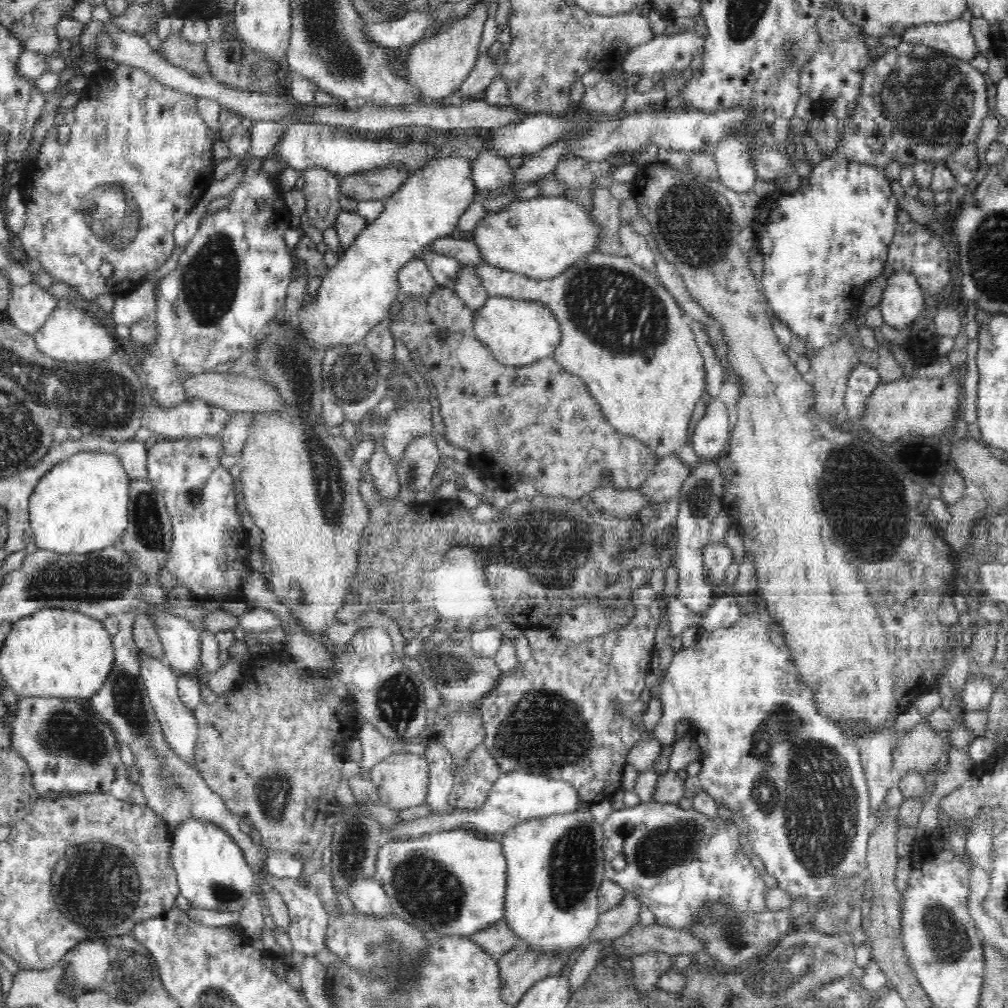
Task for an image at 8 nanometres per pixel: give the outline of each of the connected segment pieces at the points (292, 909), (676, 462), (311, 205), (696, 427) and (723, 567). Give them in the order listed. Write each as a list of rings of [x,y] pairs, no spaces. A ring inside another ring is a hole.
[[[276,878],[269,880],[269,883],[278,890],[288,907],[290,923],[287,933],[293,950],[311,957],[314,957],[317,952],[328,950],[323,942],[325,930],[328,928],[328,914],[317,889],[308,885],[302,887],[296,878]]]
[[[678,452],[658,459],[652,474],[638,488],[640,493],[650,497],[651,504],[662,504],[680,494],[684,484],[695,466],[685,466]]]
[[[312,168],[302,171],[302,178],[304,178],[304,187],[301,190],[306,196],[306,216],[308,222],[324,233],[328,228],[335,227],[338,214],[341,214],[342,207],[340,207],[340,184],[338,178],[332,173],[322,168]],[[326,202],[328,214],[322,218],[316,214],[316,204]]]
[[[720,398],[707,399],[704,416],[694,423],[690,440],[700,462],[712,461],[723,456],[731,434],[732,416]]]
[[[708,542],[703,548],[703,565],[707,580],[716,588],[725,582],[725,572],[733,563],[732,551],[721,542]]]

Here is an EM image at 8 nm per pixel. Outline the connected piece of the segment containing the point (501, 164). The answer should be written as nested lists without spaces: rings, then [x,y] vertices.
[[[494,153],[480,154],[474,166],[475,186],[478,193],[481,194],[484,190],[496,190],[504,186],[510,178],[517,176],[517,173],[506,164],[506,159]]]

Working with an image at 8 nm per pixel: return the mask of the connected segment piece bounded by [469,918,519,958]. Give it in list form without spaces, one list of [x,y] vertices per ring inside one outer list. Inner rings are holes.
[[[503,918],[469,937],[496,958],[508,952],[519,941],[519,938],[516,938],[516,935],[507,927]]]

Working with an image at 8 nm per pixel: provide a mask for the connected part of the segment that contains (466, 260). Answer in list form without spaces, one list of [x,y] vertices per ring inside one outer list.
[[[448,235],[433,240],[428,247],[433,252],[459,260],[462,265],[476,265],[484,262],[480,249],[472,240],[458,239]]]

